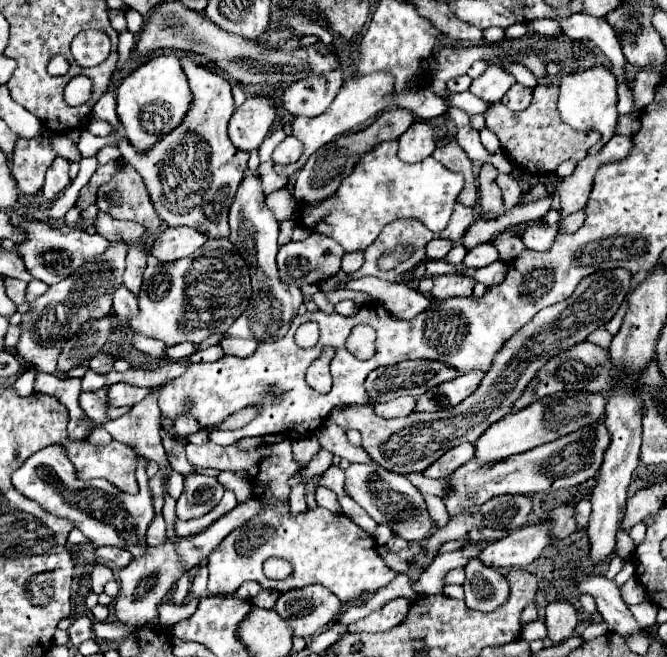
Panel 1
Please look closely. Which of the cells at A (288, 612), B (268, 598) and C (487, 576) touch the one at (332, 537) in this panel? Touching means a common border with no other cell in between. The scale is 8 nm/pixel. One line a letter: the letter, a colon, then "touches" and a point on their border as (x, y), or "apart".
A: touches (319, 585)
B: touches (272, 589)
C: apart

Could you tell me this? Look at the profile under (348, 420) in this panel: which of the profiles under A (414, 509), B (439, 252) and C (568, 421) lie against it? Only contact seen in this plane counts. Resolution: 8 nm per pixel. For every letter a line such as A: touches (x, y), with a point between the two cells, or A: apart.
A: touches (387, 469)
B: apart
C: touches (491, 425)

